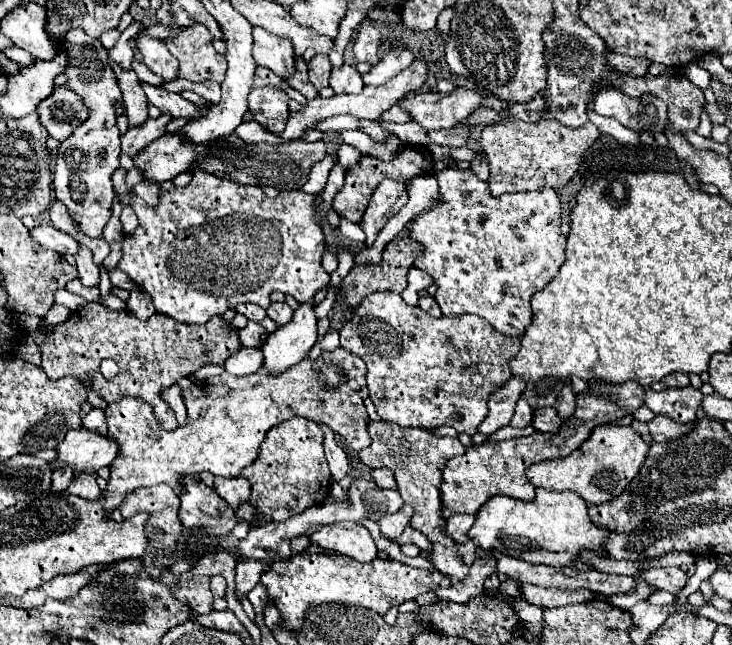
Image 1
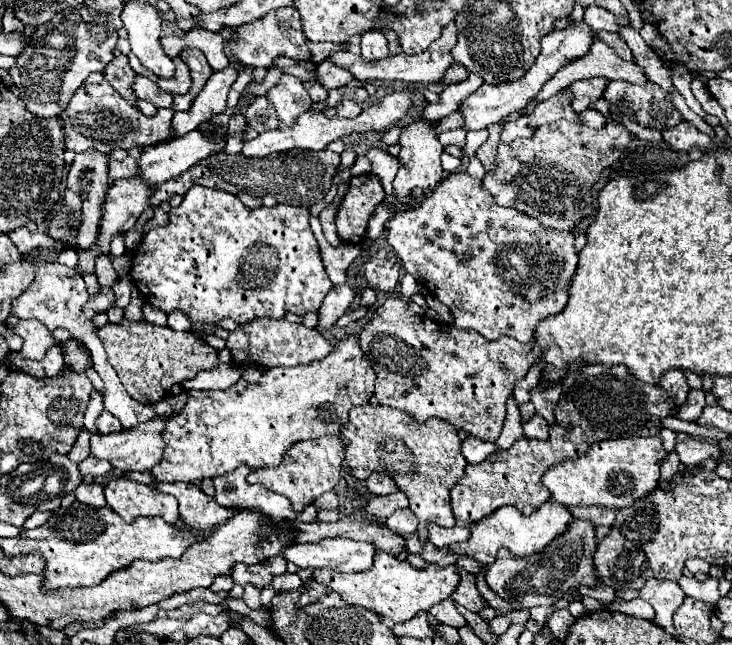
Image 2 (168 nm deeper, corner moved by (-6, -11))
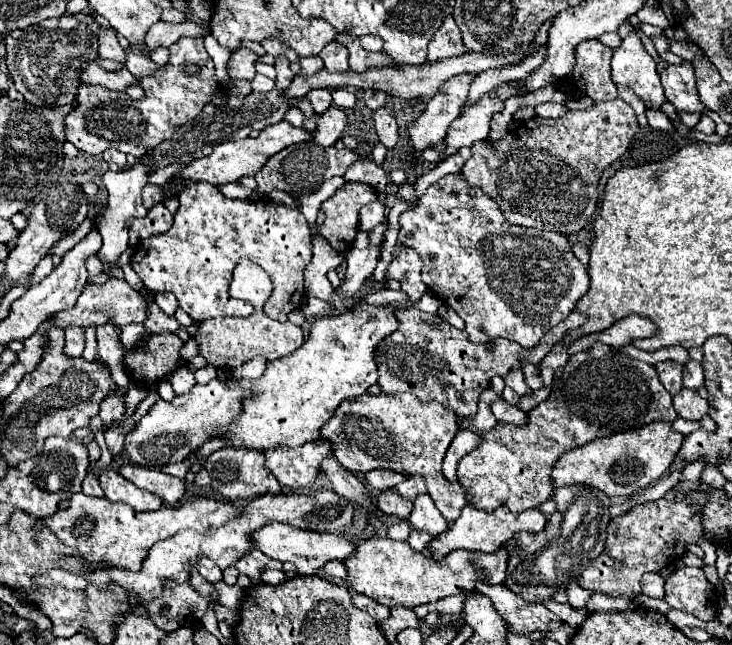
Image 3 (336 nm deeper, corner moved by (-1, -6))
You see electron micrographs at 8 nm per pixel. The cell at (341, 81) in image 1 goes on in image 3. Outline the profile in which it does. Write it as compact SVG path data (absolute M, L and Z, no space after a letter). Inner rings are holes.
M330 105L326 113L322 113L322 117L318 119L318 125L316 125L316 135L314 135L314 141L322 147L330 147L336 143L336 139L342 137L342 131L346 127L346 113L336 107L336 105Z

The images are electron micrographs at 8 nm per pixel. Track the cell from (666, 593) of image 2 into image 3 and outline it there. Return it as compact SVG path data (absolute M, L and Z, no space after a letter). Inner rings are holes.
M646 573L642 575L642 593L648 595L648 597L654 597L654 599L664 599L664 577L660 573Z

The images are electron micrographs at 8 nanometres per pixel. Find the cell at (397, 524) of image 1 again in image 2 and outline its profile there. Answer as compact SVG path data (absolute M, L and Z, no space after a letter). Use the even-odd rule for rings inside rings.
M395 510L389 518L387 518L387 528L397 532L397 534L407 534L407 532L415 532L417 530L417 516L409 510Z

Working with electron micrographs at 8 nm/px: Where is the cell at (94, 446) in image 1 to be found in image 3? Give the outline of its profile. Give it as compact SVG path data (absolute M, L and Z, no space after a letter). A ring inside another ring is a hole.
M212 379L206 385L194 385L188 393L176 395L172 401L156 401L124 439L128 461L140 467L160 467L186 459L186 455L194 451L192 443L206 443L210 437L226 431L228 423L240 411L240 399L246 395L240 387L228 389L220 379Z

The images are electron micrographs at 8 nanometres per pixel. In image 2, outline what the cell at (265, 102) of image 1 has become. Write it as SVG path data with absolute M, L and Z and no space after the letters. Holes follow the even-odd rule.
M283 74L279 84L267 92L267 98L273 102L277 116L285 124L293 124L301 112L311 108L311 98L299 78Z

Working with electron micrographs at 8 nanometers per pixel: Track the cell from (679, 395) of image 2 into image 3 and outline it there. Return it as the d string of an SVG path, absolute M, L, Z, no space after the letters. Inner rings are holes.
M664 361L664 363L656 363L654 367L658 371L662 385L668 389L670 395L676 395L678 391L682 391L682 365L680 363Z

